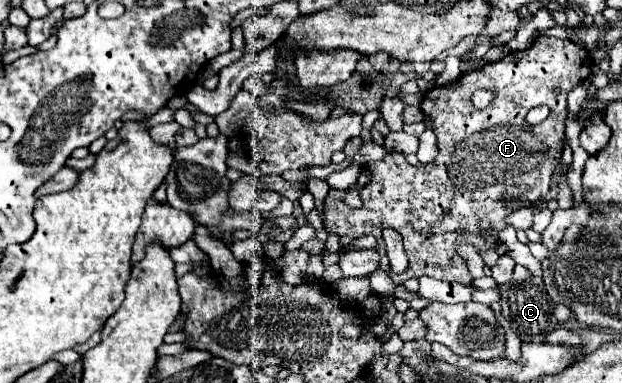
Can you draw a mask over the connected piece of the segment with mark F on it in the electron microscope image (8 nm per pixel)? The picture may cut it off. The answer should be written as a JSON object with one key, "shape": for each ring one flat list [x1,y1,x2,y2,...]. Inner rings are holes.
{"shape":[[538,37,532,47,508,53,504,59,486,63,482,69,474,69,462,75,458,81,446,87,430,89,422,99,422,111,426,117,434,117,436,121,436,139,438,139,438,157,426,165,410,165,406,155,388,153,386,159,368,163,364,169,370,175,368,185,360,191,362,209,352,209,344,203,346,191,332,189,324,201,322,223,330,235,346,235,354,239,356,235,366,235,366,231,382,231,384,227,394,227,402,239,408,255,408,271,398,277,398,281,406,281,410,277,434,277,442,281,458,281,462,285,470,285,470,271,466,261,456,253,454,245,472,245,476,249,494,249,498,241,498,233,506,229,506,217,516,209,528,207,532,203,542,201,550,191,550,175,560,163,560,155,564,149,564,121,568,115,566,95,578,87,590,75,592,59,588,51,568,39,556,37],[488,89,495,93,495,98,486,109,476,109,472,105,472,91],[554,89,560,89,560,95,554,97],[548,105,550,115,538,123,526,123,526,113,532,107],[488,219,492,229,482,231,478,221]]}

